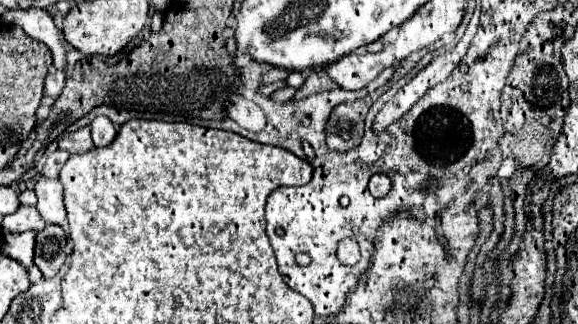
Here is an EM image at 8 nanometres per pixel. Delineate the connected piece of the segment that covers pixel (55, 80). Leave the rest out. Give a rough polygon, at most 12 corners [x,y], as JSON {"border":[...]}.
{"border":[[50,67],[46,77],[46,91],[56,99],[64,87],[64,71]]}

